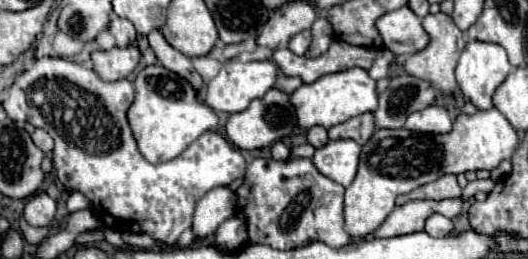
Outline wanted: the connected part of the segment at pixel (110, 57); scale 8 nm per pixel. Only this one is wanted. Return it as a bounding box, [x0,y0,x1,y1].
[93,46,141,82]

